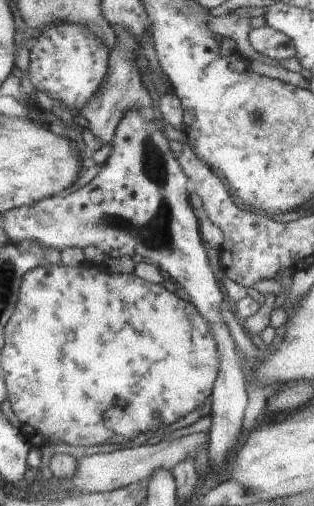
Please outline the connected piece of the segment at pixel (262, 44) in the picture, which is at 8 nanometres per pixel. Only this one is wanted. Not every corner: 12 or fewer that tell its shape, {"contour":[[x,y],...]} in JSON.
{"contour":[[266,25],[251,27],[248,42],[277,61],[297,53],[288,36]]}

